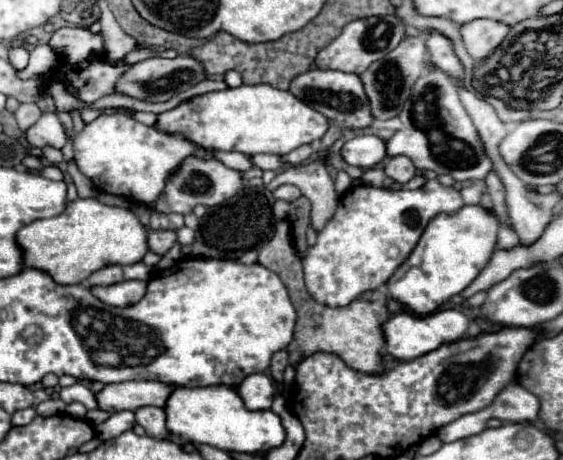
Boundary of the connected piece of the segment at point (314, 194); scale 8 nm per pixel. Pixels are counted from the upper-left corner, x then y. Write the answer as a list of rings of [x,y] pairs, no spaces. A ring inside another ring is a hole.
[[[315,160],[309,164],[303,164],[301,168],[289,166],[283,172],[279,172],[273,182],[267,184],[267,188],[273,192],[281,184],[295,184],[305,198],[311,200],[311,224],[315,230],[321,230],[329,218],[333,218],[339,196],[335,192],[335,184],[327,172],[325,160]]]

